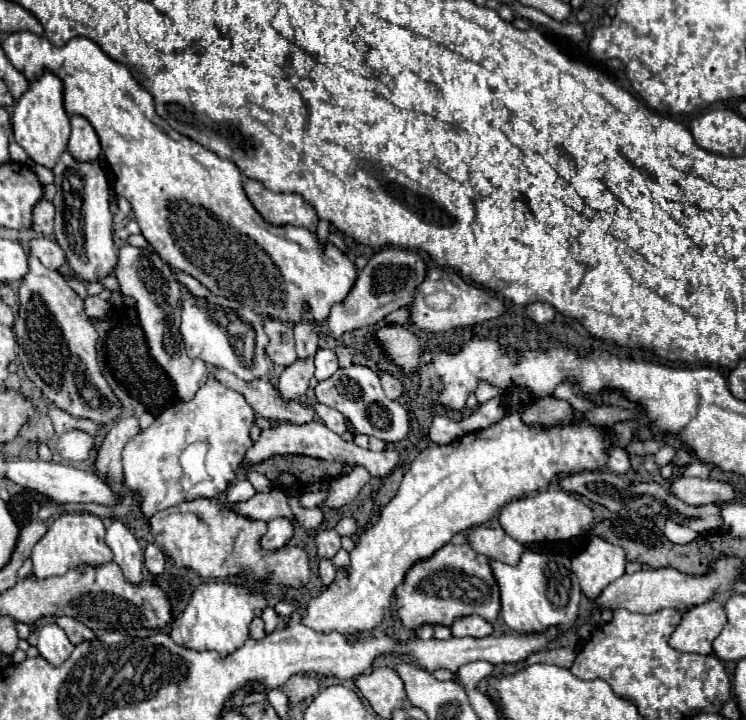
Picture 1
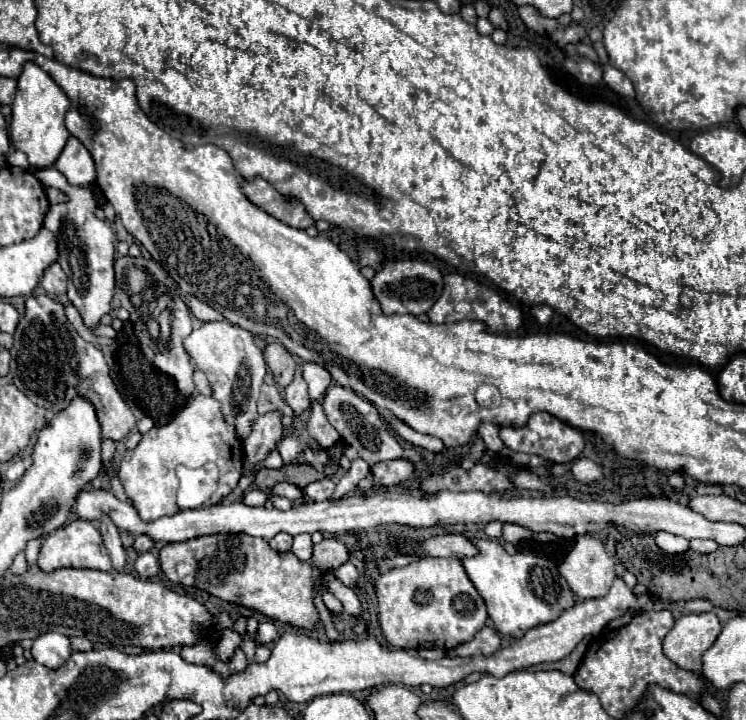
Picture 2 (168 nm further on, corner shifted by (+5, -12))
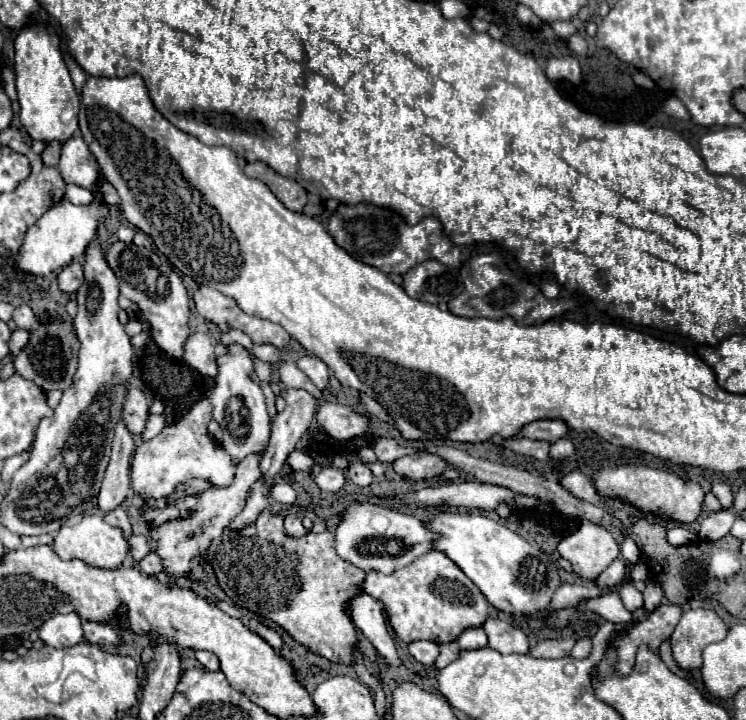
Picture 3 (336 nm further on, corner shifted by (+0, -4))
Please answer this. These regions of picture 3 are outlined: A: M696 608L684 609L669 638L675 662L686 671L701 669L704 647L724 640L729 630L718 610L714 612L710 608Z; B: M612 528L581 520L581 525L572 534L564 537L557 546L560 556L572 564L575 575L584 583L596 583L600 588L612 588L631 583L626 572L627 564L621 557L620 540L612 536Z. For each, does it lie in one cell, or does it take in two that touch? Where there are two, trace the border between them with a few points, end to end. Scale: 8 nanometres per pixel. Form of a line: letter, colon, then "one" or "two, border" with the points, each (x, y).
A: one
B: two, border (620, 557), (616, 557), (597, 576), (595, 582)

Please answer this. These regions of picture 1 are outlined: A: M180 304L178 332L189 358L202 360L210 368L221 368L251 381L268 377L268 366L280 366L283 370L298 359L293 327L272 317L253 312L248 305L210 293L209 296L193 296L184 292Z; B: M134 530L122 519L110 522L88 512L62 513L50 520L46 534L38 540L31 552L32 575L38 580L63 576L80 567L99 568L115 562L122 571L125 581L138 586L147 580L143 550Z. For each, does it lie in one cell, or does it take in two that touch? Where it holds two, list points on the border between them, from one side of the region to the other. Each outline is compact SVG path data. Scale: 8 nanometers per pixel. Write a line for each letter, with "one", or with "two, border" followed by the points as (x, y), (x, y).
A: two, border (265, 317), (262, 322), (262, 328), (268, 341), (264, 352), (272, 365)
B: two, border (107, 524), (104, 540), (111, 551), (113, 560)

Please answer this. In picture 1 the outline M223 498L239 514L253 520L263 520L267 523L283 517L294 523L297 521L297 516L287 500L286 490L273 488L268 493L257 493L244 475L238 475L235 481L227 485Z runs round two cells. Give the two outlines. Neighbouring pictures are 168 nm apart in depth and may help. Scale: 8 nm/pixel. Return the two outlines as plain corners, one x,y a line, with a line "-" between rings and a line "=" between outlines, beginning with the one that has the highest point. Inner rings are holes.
238,475
235,481
227,485
227,489
223,494
224,501
226,503
237,504
240,502
246,502
250,500
252,496
255,496
257,491
252,484
245,479
244,475
=
273,488
268,493
256,493
246,502
228,505
235,508
239,514
253,520
263,520
267,523
283,517
289,518
294,523
297,521
297,516
294,515
292,506
287,500
287,492
283,489

